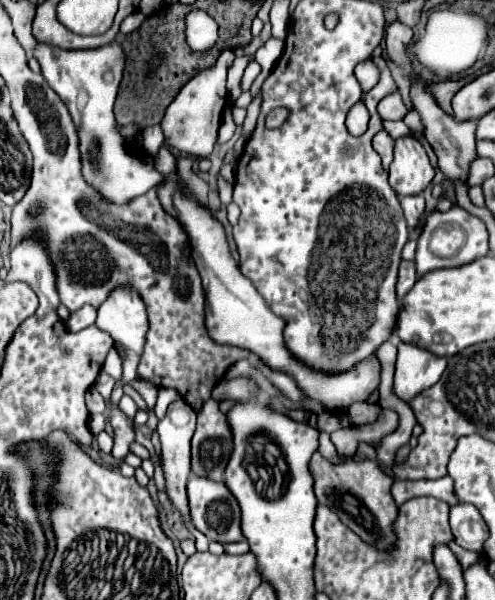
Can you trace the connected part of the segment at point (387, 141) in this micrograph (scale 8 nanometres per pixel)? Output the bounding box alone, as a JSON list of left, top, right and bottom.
[372,131,394,169]

